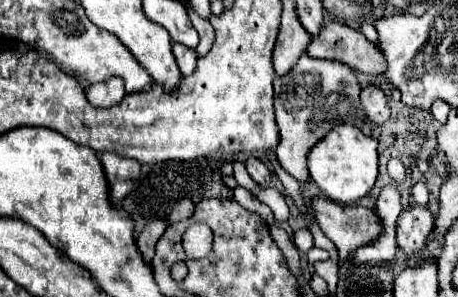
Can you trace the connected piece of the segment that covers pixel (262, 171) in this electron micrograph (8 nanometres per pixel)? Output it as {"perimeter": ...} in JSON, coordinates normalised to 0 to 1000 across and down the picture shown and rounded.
{"perimeter":[[[544,529],[544,535],[535,542],[535,556],[539,556],[539,576],[544,576],[544,589],[552,596],[552,609],[557,609],[561,623],[587,616],[592,576],[587,576],[587,562],[583,562],[574,542],[566,542],[561,529]]]}

